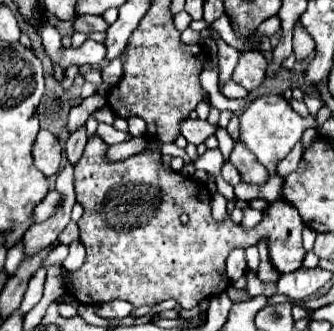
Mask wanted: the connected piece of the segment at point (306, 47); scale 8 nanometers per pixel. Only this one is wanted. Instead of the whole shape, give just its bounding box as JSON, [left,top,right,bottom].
[294,20,316,60]

